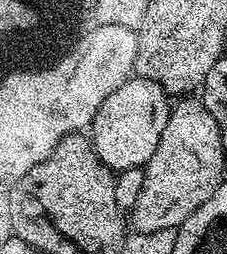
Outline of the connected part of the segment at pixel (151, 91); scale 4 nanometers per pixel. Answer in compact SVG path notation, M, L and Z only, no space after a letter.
M132 77L126 79L97 109L89 128L89 138L97 157L112 173L134 167L146 167L149 157L157 153L157 141L169 121L172 104L169 96L157 81Z

